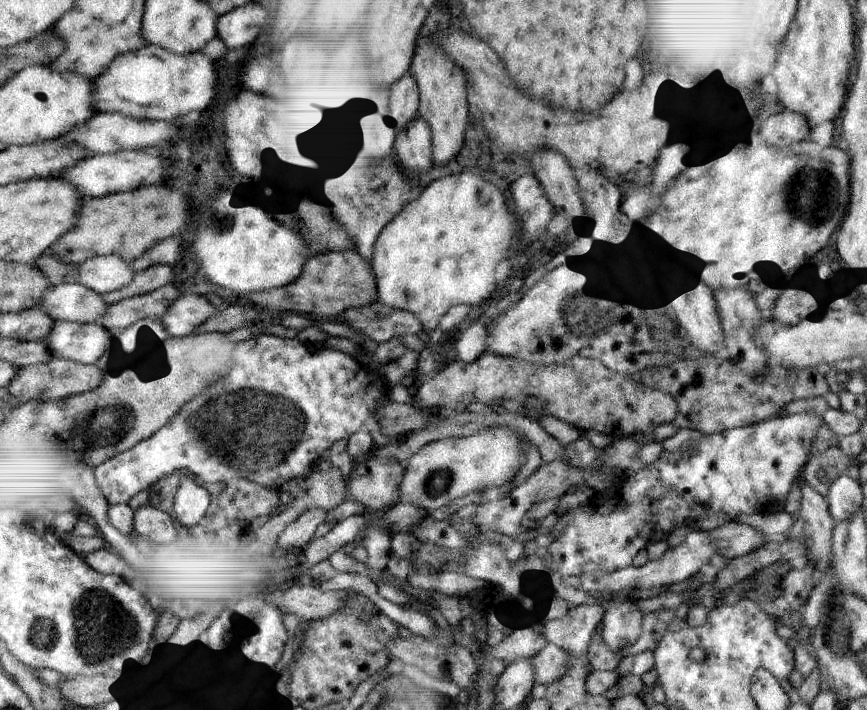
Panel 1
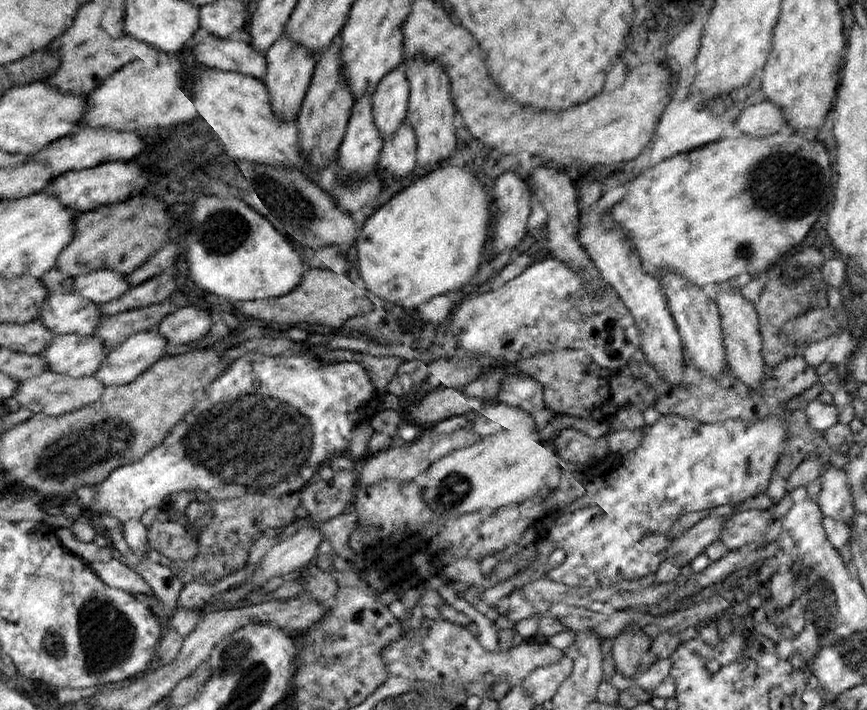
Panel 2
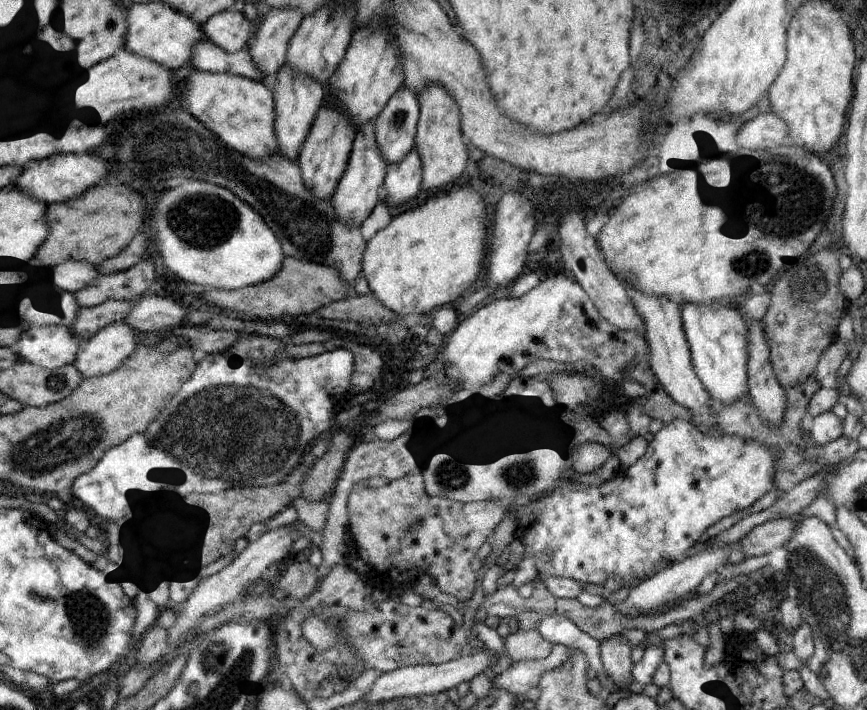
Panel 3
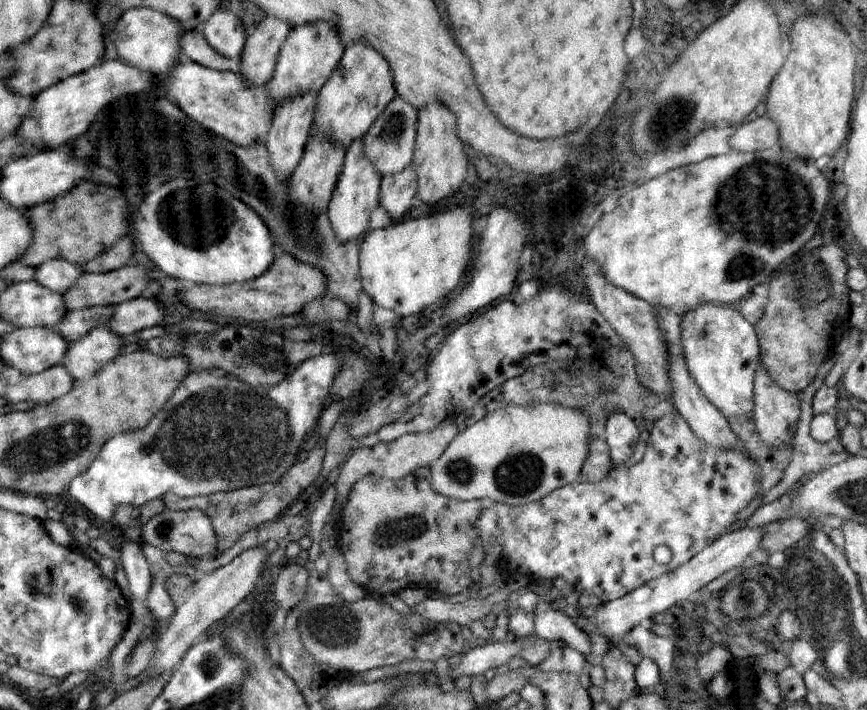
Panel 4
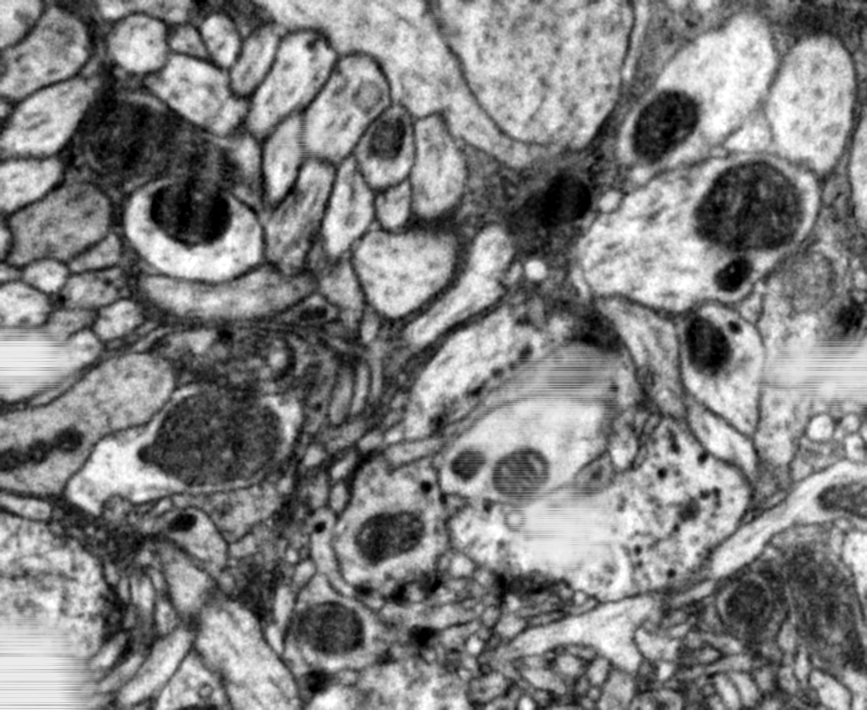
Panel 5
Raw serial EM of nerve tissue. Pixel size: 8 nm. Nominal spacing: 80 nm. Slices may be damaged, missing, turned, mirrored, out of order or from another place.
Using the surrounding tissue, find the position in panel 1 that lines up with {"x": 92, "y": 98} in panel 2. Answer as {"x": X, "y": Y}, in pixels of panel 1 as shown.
{"x": 81, "y": 87}

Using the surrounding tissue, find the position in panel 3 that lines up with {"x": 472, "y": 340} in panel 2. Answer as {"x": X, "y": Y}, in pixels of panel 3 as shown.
{"x": 483, "y": 351}

